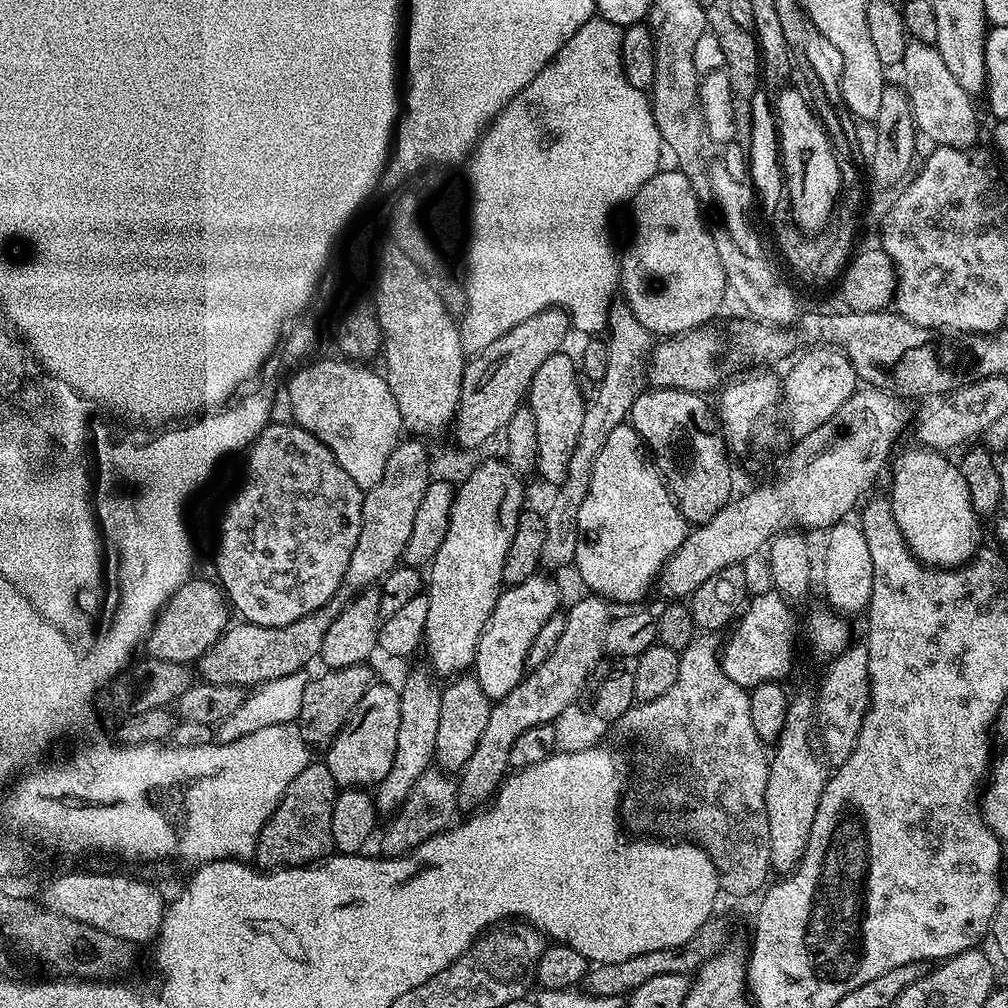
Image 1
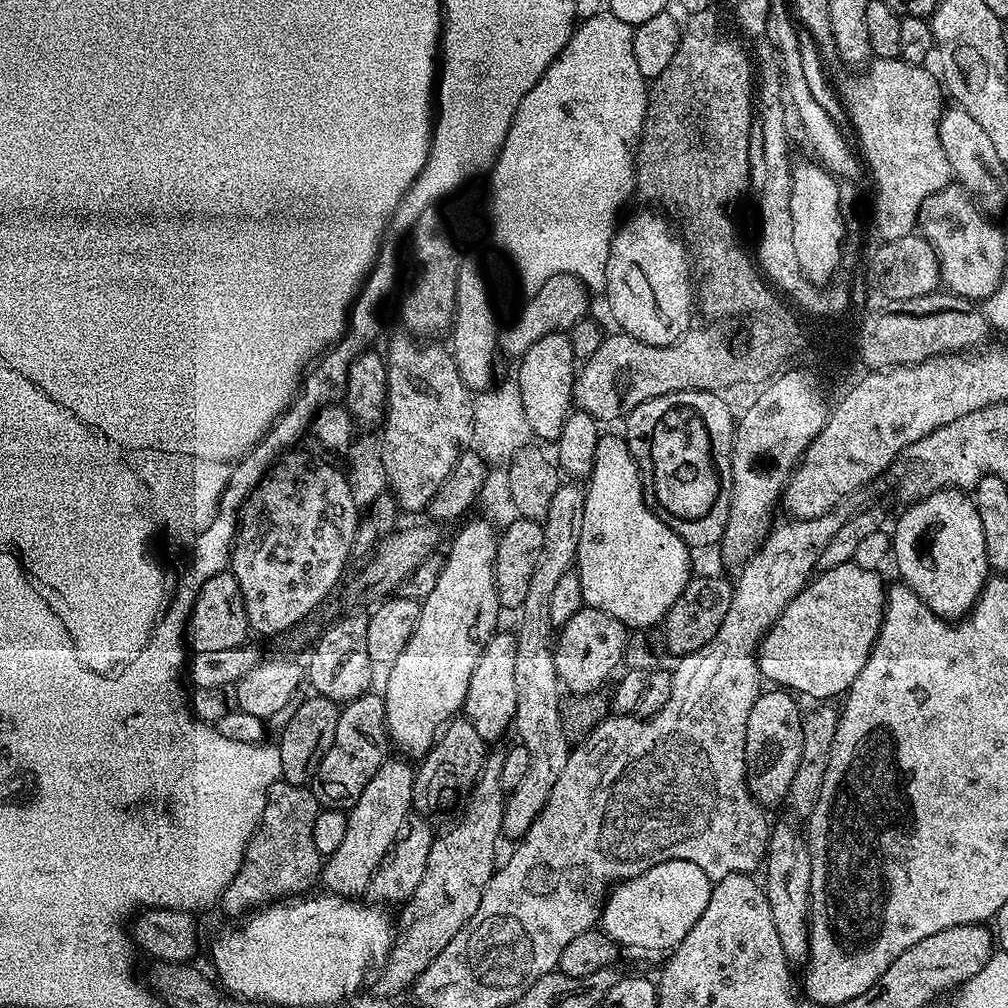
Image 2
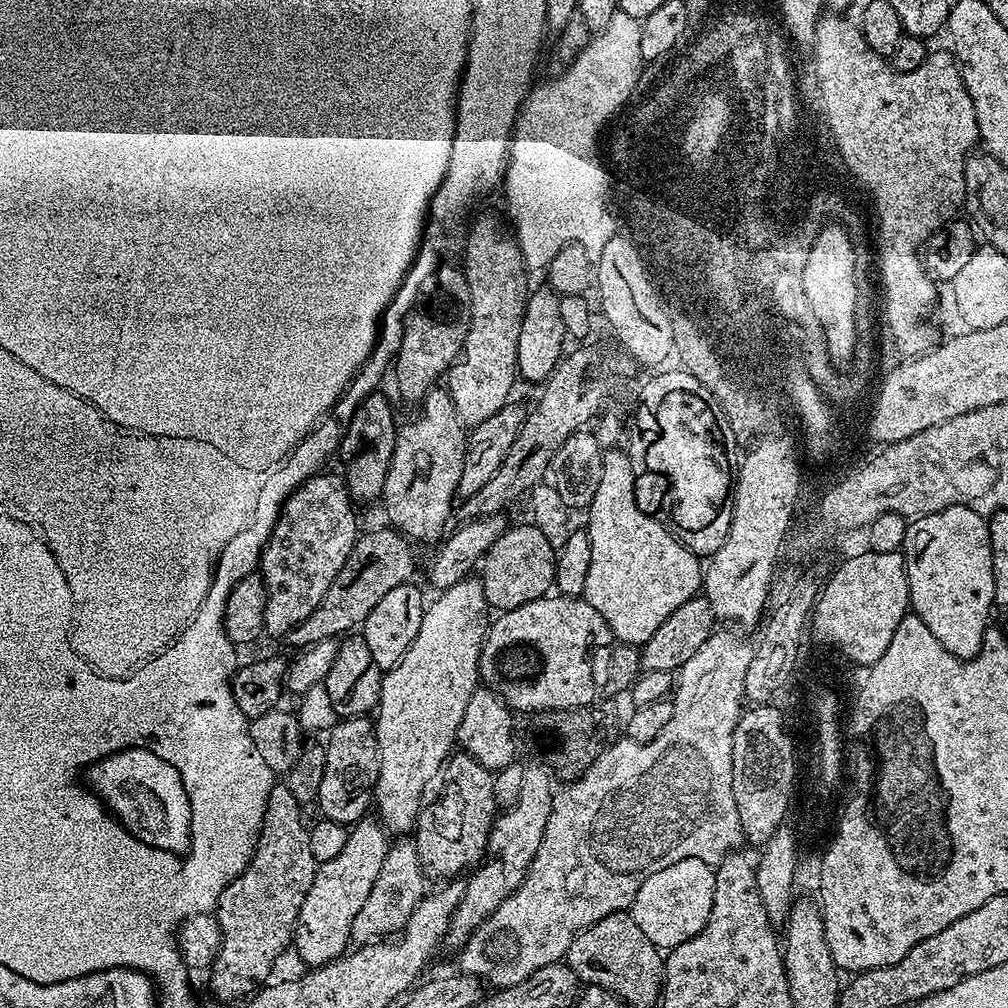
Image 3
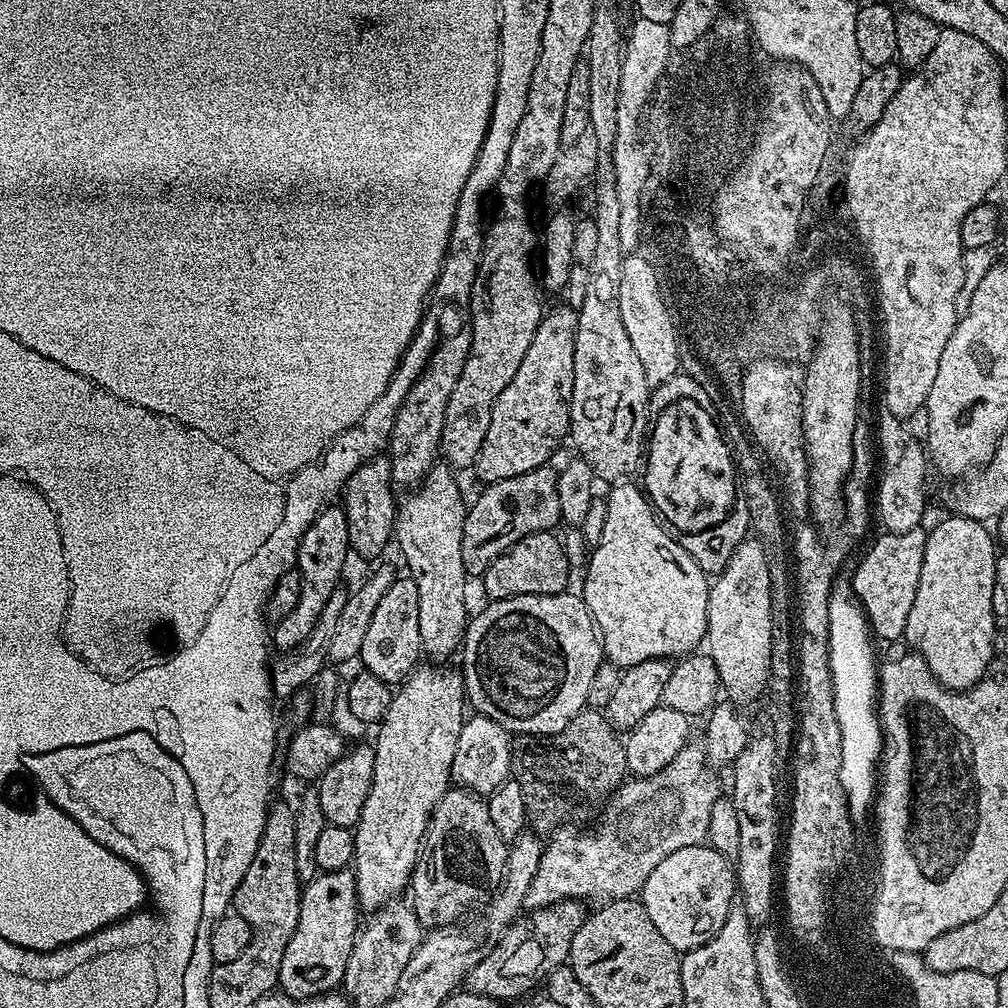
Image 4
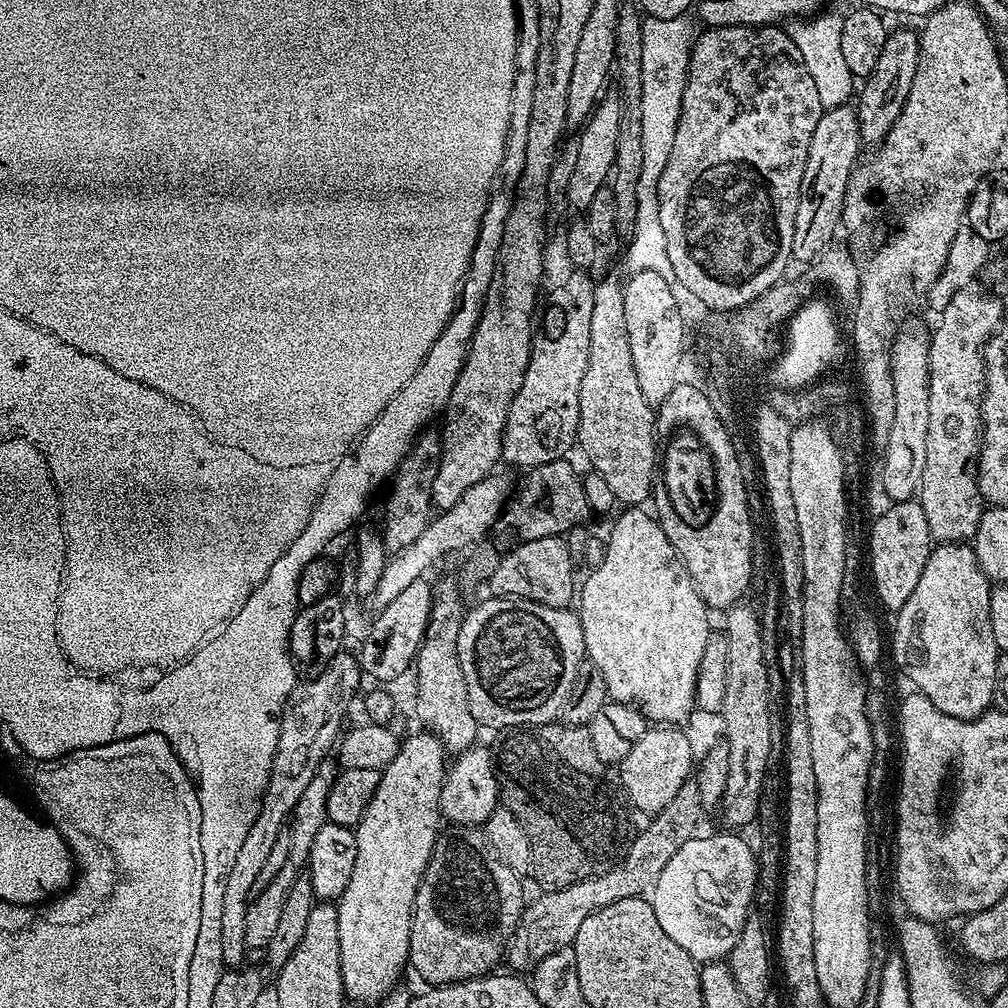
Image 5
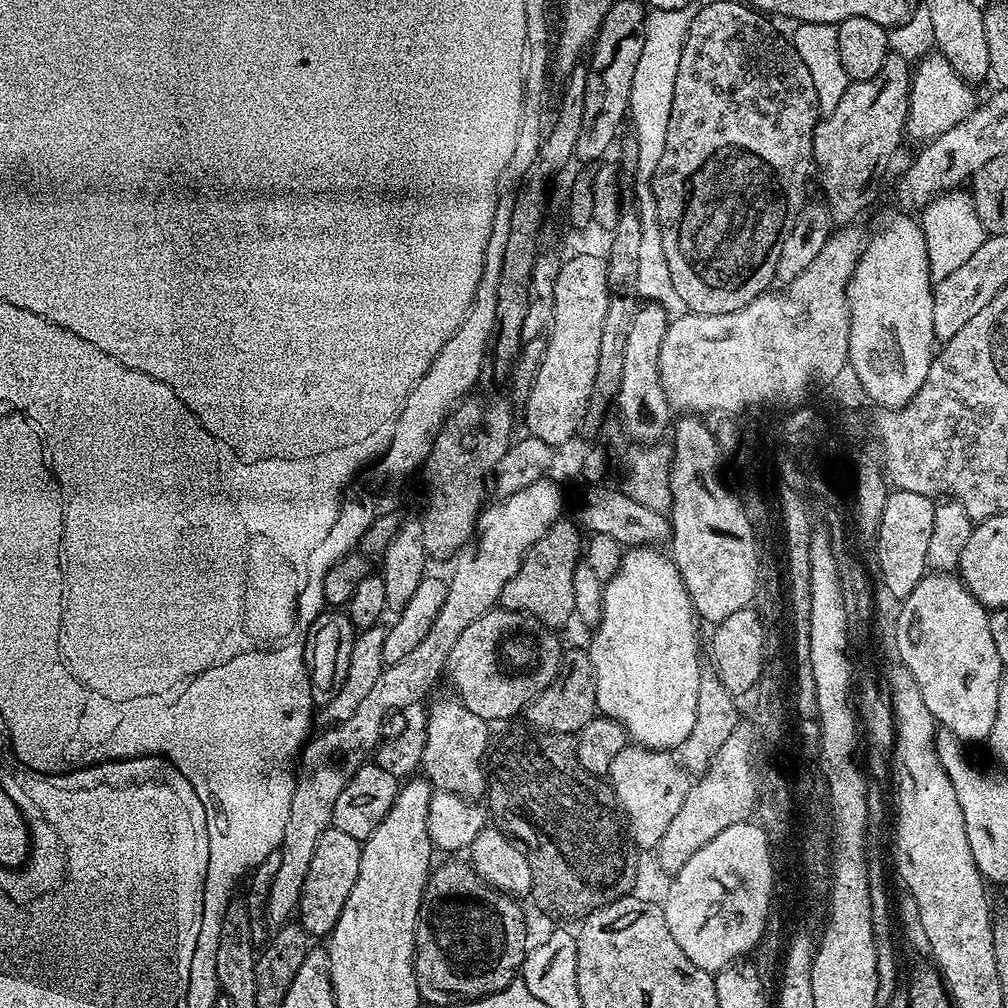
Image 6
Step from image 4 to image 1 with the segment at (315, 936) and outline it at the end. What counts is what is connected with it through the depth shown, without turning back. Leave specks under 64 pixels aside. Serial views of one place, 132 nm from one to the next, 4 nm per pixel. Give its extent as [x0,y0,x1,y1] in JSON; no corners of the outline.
[374,671,441,813]

